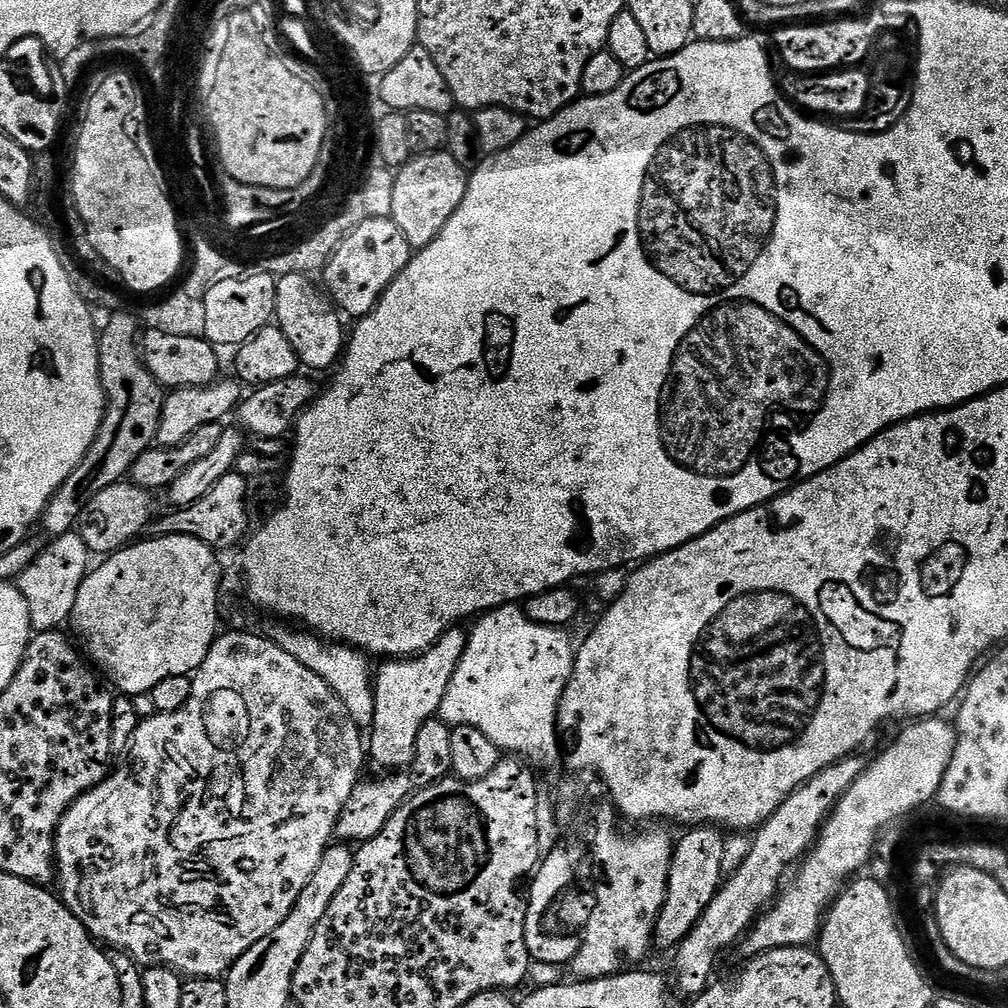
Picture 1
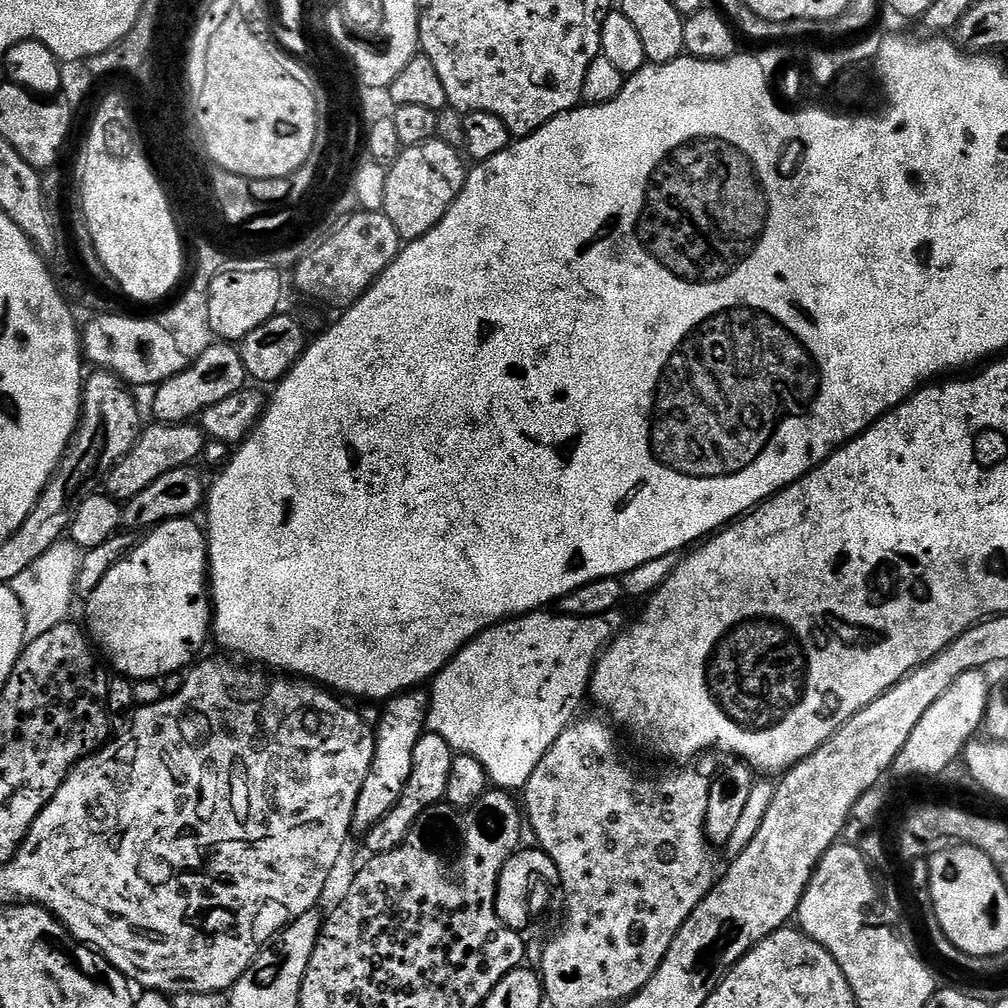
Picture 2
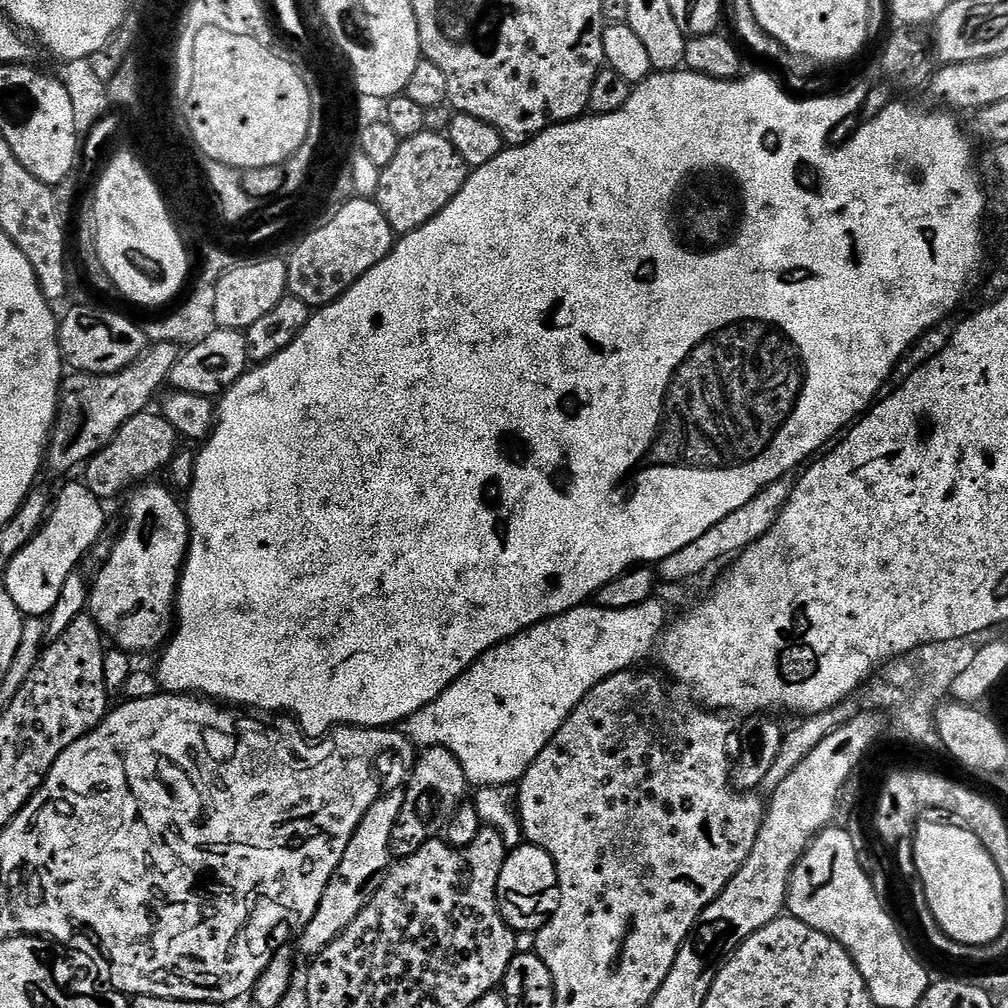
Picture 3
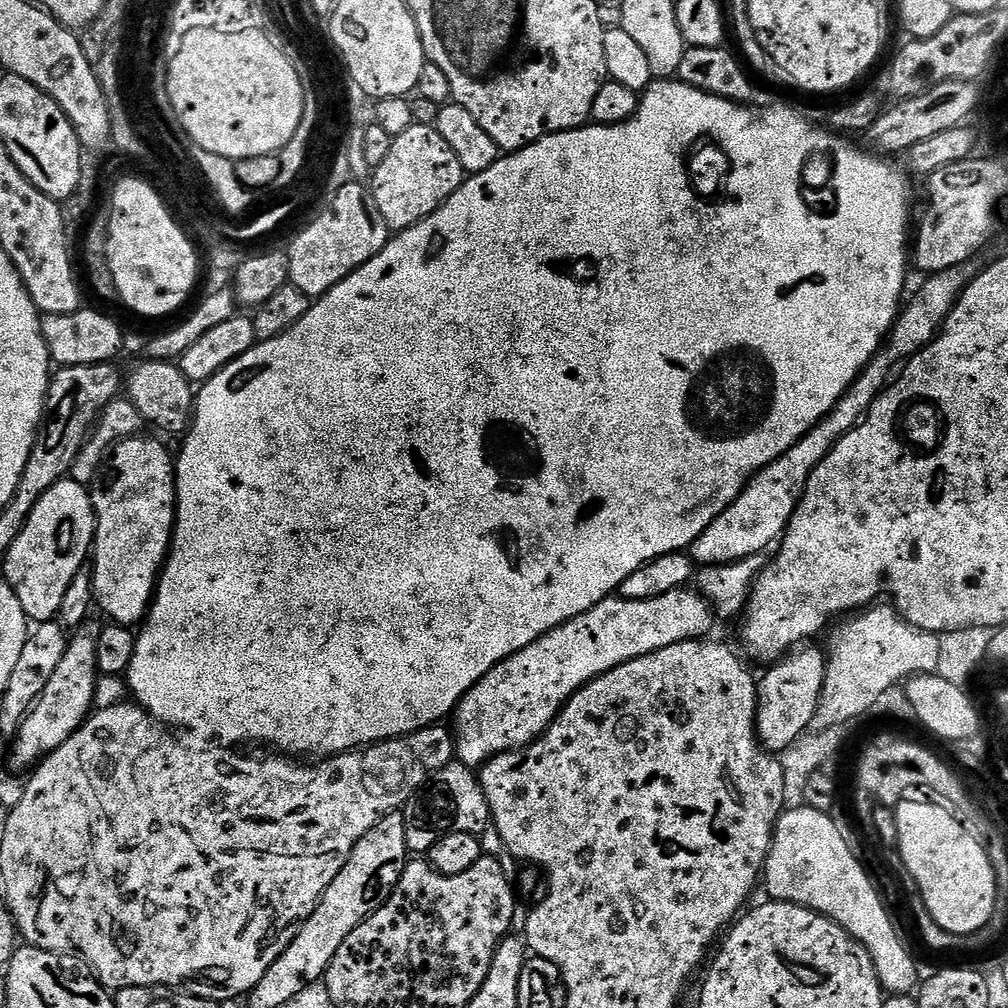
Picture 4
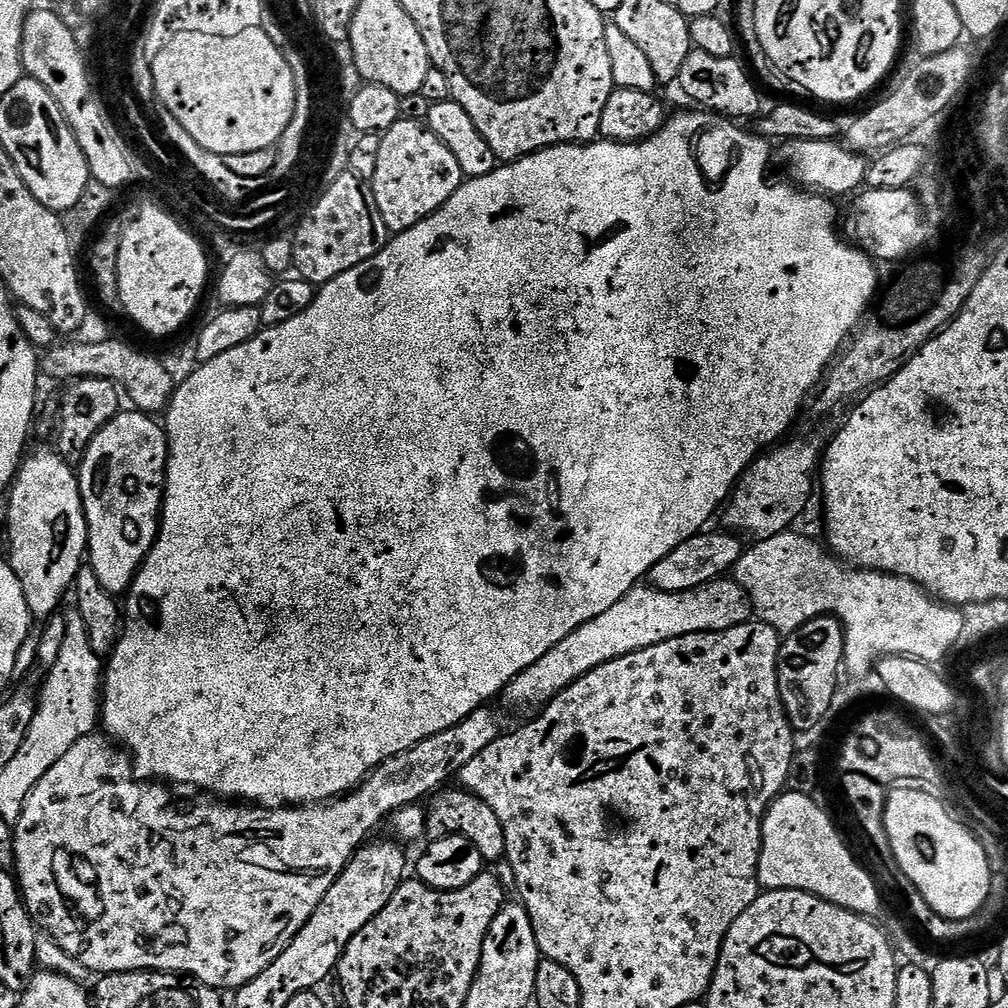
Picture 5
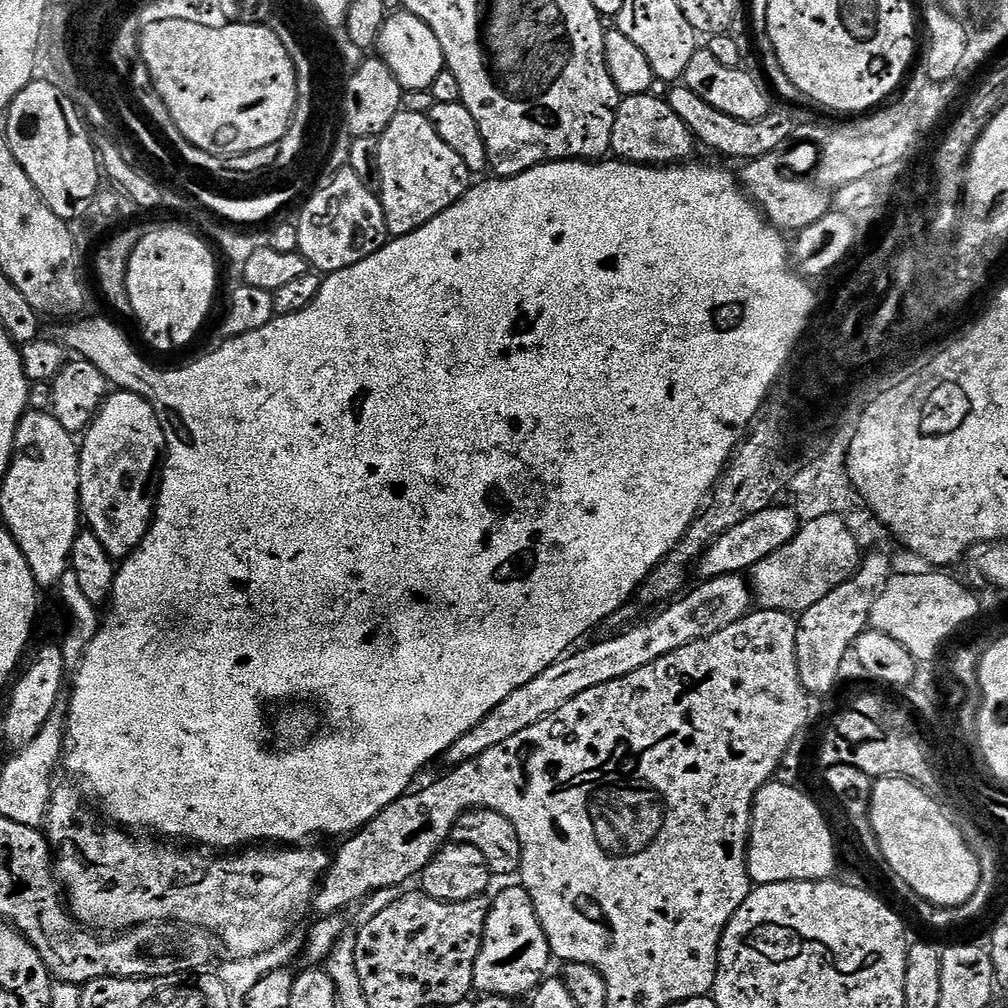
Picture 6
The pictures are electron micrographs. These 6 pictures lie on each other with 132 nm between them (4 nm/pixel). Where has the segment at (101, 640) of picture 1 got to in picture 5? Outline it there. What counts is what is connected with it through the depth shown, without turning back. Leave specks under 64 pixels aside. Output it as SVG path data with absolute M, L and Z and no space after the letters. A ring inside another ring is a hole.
M121 410L90 442L78 465L80 497L84 503L84 517L88 523L87 559L102 586L113 594L127 593L136 571L144 565L160 535L160 517L164 507L164 485L168 479L168 433L159 419L147 412Z

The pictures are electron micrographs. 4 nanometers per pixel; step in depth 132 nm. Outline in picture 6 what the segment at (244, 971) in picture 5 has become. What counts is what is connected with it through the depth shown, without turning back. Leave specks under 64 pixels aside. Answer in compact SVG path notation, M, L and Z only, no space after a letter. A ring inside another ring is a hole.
M743 575L719 576L697 585L693 592L685 591L679 598L673 599L660 610L665 612L658 613L646 624L612 634L609 640L600 640L589 648L581 647L576 650L581 652L573 651L555 660L549 668L542 670L542 674L538 674L538 678L530 678L526 686L518 686L506 702L498 702L498 706L494 706L494 710L478 722L478 726L462 734L462 738L448 748L446 760L449 760L449 765L465 764L478 758L478 754L486 754L490 746L498 746L498 742L514 738L514 734L526 730L526 726L542 722L542 718L554 714L554 710L562 710L570 698L578 698L578 694L586 694L586 690L594 690L594 686L602 686L602 682L626 678L626 674L634 674L634 670L642 670L642 666L650 666L650 662L658 662L658 658L682 646L690 646L690 642L698 642L702 638L710 638L710 634L718 634L718 630L726 630L726 626L753 611L754 593ZM58 787L51 793L51 800L48 804L46 819L46 837L54 853L54 871L57 881L66 893L66 903L72 917L78 923L83 924L89 930L99 930L104 934L119 934L129 928L137 928L140 924L154 924L157 922L171 922L173 924L186 924L190 928L202 928L205 932L213 933L229 957L250 958L251 955L262 954L271 947L278 946L283 940L290 936L296 920L303 918L310 912L310 905L313 903L317 888L322 883L322 877L328 871L330 863L329 853L324 853L320 848L313 846L252 846L247 850L237 851L235 854L228 854L225 860L212 860L207 864L196 852L179 852L176 848L167 848L167 843L157 842L152 838L139 840L139 835L129 834L119 827L103 828L86 809L80 805L80 796L72 788Z

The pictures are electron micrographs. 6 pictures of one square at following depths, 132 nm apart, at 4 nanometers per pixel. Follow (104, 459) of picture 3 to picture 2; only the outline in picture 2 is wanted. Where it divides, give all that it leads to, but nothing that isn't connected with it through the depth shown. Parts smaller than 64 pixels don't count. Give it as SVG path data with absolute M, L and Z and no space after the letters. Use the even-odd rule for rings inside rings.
M152 422L152 425L141 431L136 439L136 445L122 458L112 469L108 471L106 481L107 495L117 502L125 502L142 493L151 483L154 483L162 474L170 470L178 470L179 467L195 465L196 459L204 452L206 437L200 429L199 423L187 424L162 424Z

